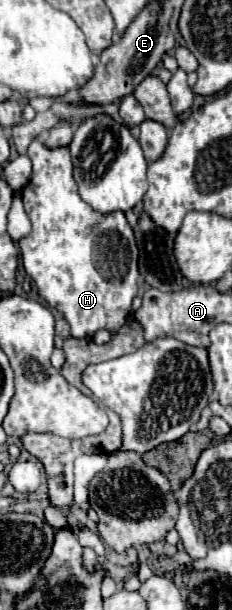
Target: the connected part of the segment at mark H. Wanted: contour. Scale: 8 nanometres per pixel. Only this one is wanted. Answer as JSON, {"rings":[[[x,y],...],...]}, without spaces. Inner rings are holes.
{"rings":[[[38,138],[28,146],[32,174],[22,188],[24,210],[32,222],[32,232],[18,240],[26,274],[36,282],[38,294],[64,314],[74,338],[92,338],[94,332],[108,328],[116,332],[132,316],[132,298],[138,292],[138,248],[134,246],[132,228],[122,212],[100,214],[78,196],[78,184],[72,174],[70,150],[66,146],[48,148]]]}

